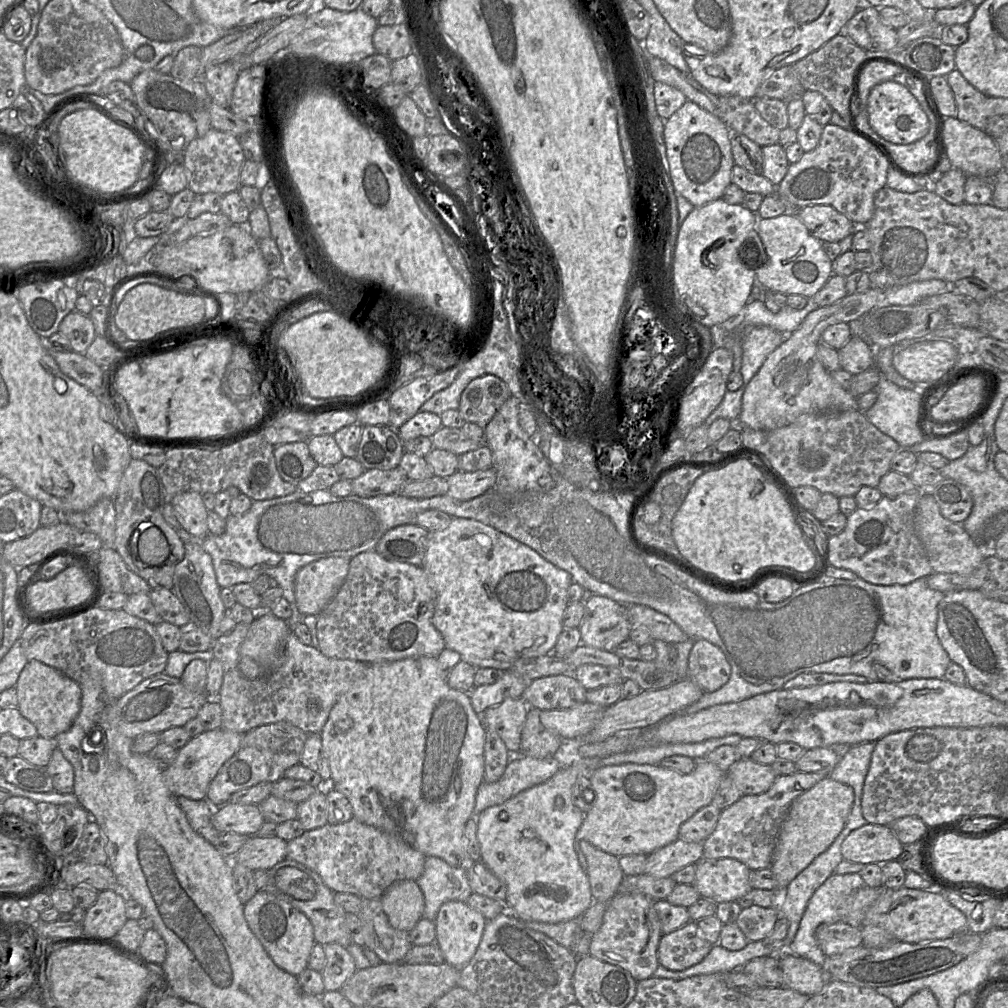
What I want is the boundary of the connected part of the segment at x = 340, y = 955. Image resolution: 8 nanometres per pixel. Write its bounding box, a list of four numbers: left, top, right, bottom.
[322,943,357,991]

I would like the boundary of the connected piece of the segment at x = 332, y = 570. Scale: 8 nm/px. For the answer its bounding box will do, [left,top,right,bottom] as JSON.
[295,557,351,615]

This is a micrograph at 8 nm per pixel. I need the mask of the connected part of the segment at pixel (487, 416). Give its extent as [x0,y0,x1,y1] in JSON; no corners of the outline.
[458,375,510,429]

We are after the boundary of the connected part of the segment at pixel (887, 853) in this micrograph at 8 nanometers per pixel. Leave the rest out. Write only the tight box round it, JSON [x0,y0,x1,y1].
[841,823,903,865]

